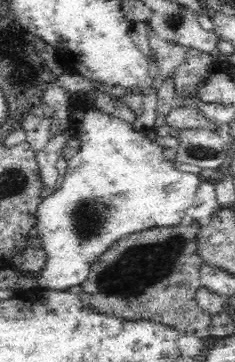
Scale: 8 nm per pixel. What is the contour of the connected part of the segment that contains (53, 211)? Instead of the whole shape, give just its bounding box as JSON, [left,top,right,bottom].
[35,99,201,290]

